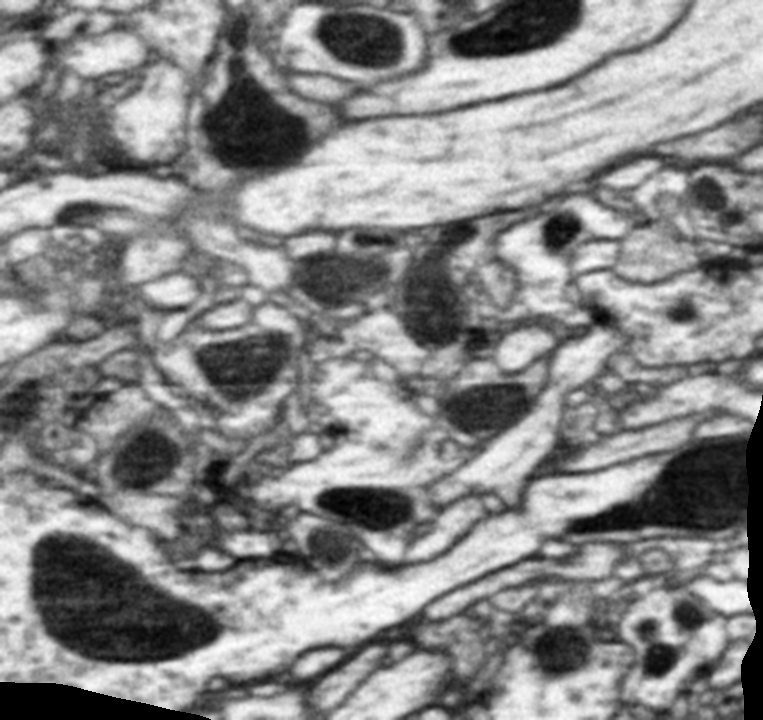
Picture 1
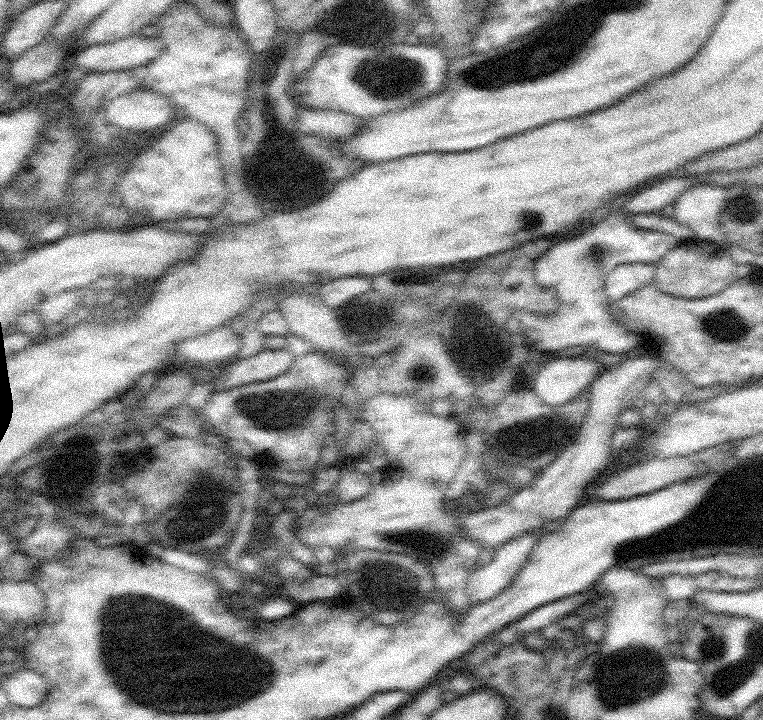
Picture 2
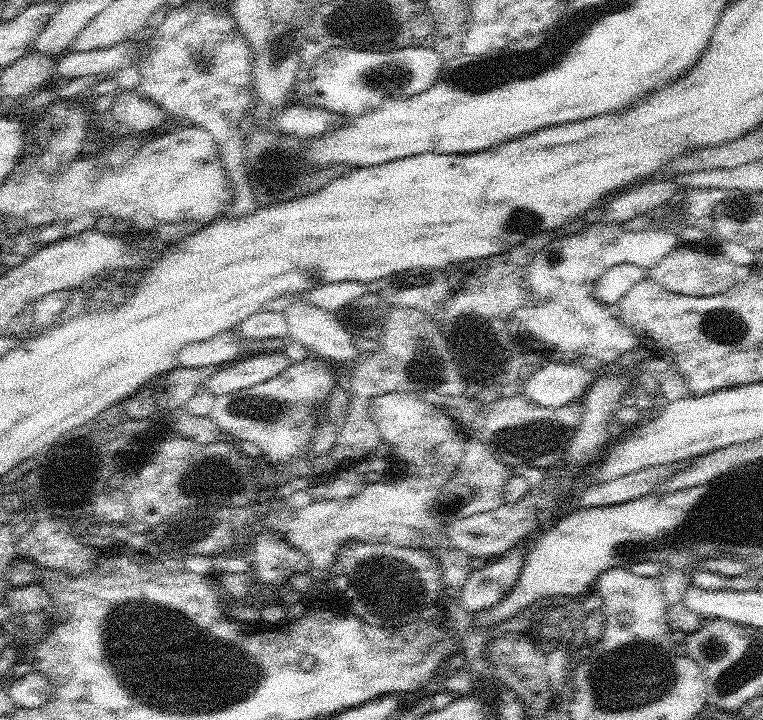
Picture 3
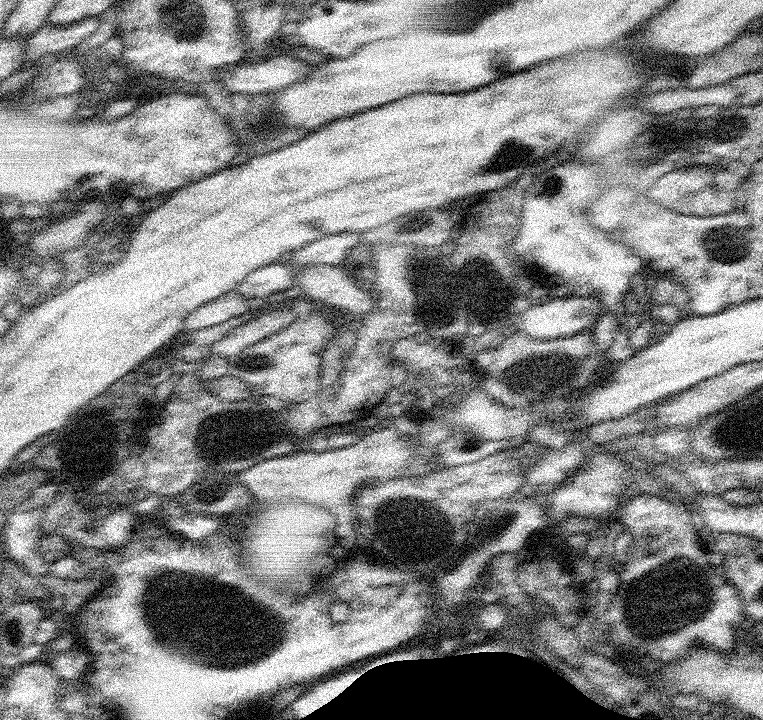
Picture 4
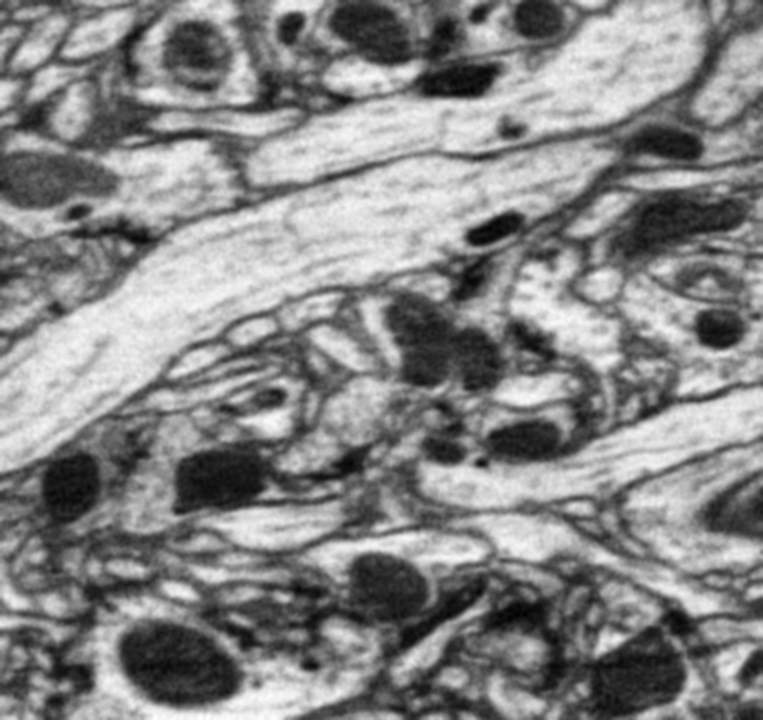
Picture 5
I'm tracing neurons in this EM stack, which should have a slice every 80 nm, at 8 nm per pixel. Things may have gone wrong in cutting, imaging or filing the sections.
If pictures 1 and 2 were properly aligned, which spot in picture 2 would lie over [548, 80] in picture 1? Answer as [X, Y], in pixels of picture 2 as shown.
[578, 105]

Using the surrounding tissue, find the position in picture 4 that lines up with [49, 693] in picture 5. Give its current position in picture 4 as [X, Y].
[85, 662]

